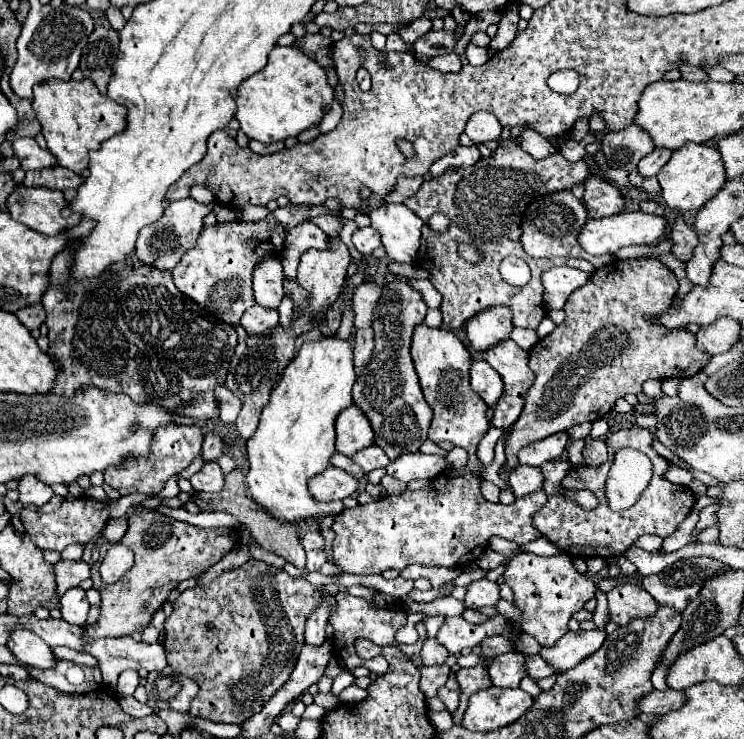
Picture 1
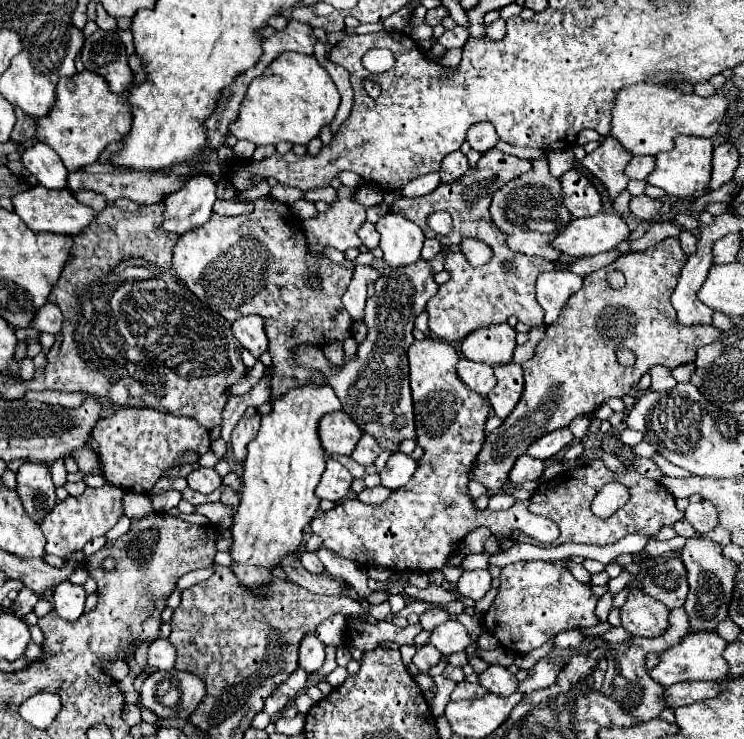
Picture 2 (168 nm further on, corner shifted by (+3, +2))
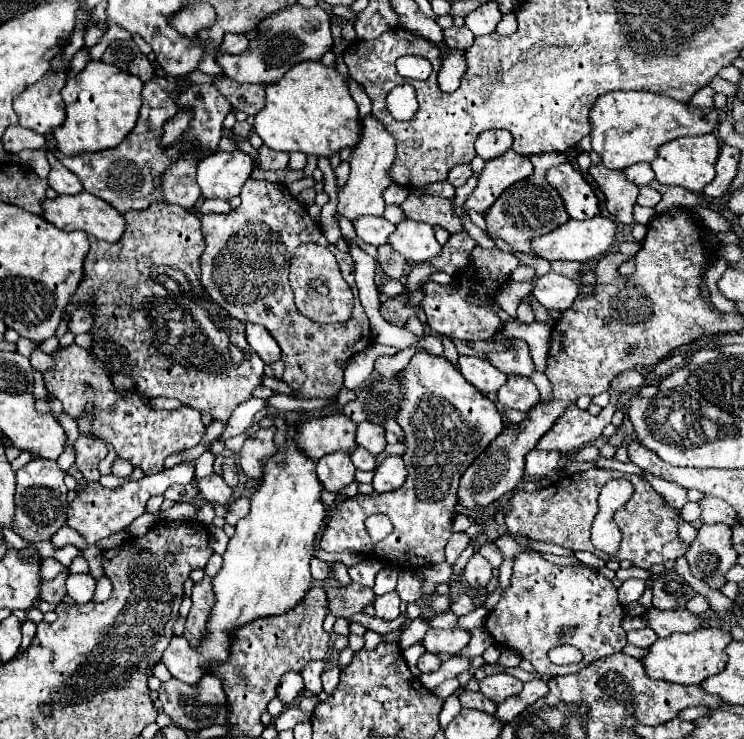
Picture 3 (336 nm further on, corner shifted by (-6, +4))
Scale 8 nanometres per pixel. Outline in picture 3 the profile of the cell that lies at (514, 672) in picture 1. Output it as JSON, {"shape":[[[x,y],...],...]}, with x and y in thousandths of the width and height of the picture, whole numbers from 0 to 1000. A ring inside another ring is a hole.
{"shape":[[[665,911],[665,913],[660,913],[660,916],[652,916],[652,919],[644,924],[644,930],[647,930],[647,938],[649,938],[655,946],[660,946],[663,951],[671,954],[671,951],[679,949],[681,943],[690,943],[690,940],[700,938],[703,924],[700,924],[695,916],[690,916],[690,913]]]}

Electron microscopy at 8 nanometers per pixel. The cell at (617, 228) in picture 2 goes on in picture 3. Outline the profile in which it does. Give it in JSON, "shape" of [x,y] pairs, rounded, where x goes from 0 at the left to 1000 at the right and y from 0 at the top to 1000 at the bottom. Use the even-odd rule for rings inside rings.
{"shape":[[[802,291],[786,299],[765,296],[759,304],[743,310],[741,315],[719,321],[714,326],[714,340],[722,348],[735,350],[735,353],[792,353],[792,350],[800,350],[816,342],[816,337],[827,326],[827,315],[829,315],[829,304],[821,296],[816,296],[813,291]]]}

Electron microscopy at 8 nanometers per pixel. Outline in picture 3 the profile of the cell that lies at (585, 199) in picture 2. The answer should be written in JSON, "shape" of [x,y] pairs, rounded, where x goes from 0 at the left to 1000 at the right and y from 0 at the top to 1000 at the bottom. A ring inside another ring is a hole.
{"shape":[[[767,221],[735,229],[733,242],[754,264],[759,286],[767,296],[794,296],[805,291],[805,272],[794,250],[781,240],[781,234]]]}

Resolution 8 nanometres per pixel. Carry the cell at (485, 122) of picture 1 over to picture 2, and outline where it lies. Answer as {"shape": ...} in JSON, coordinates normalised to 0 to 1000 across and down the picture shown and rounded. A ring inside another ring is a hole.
{"shape":[[[645,164],[645,166],[637,166],[632,175],[629,175],[629,194],[634,202],[651,207],[656,202],[661,202],[669,191],[669,180],[664,175],[661,166],[656,164]]]}

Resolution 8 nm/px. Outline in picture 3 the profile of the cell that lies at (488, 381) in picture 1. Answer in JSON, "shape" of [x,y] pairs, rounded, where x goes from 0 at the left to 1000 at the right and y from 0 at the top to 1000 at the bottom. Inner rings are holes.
{"shape":[[[636,480],[617,483],[617,502],[633,521],[638,521],[652,535],[671,529],[671,524],[676,524],[681,516],[681,510],[673,507],[671,499],[657,494],[657,488]]]}

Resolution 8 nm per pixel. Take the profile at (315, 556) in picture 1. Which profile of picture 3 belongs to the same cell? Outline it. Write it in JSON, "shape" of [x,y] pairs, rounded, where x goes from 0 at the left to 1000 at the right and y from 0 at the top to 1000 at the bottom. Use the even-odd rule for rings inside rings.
{"shape":[[[421,754],[421,759],[418,759],[418,781],[426,783],[426,786],[440,783],[442,781],[442,762]]]}

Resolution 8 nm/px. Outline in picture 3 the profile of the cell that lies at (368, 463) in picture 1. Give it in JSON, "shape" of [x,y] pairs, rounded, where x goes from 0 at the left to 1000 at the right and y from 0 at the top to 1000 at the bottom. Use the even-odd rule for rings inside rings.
{"shape":[[[488,570],[480,575],[480,602],[491,605],[493,610],[509,616],[515,613],[520,597],[517,597],[517,581],[501,570]]]}

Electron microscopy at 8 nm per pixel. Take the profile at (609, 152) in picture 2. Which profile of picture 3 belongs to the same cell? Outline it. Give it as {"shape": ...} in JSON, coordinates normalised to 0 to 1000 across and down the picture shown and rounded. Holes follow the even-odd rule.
{"shape":[[[794,223],[792,237],[805,250],[805,256],[813,264],[813,283],[821,294],[827,294],[835,304],[851,304],[851,280],[859,256],[840,245],[837,231],[813,229],[810,223]]]}

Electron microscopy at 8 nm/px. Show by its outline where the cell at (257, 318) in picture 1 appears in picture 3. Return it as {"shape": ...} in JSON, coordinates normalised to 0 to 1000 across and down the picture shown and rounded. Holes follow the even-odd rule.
{"shape":[[[332,440],[332,461],[340,470],[340,475],[359,491],[370,491],[378,483],[378,472],[372,461],[362,453],[362,448],[353,440]]]}

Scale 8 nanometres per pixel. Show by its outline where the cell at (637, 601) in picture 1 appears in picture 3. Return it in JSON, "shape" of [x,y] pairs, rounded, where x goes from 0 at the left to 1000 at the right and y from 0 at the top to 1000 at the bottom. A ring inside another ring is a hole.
{"shape":[[[872,824],[867,829],[867,838],[886,862],[899,862],[905,857],[931,857],[945,848],[945,838],[923,824],[899,827],[899,829],[886,829],[886,824]]]}

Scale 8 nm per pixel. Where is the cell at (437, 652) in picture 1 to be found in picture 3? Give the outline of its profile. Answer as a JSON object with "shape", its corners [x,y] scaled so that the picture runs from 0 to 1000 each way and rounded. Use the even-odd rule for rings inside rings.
{"shape":[[[569,884],[569,886],[563,889],[563,894],[560,894],[560,903],[563,903],[566,911],[582,911],[582,908],[590,905],[590,900],[593,900],[593,894],[590,894],[590,889],[582,886],[582,884]]]}

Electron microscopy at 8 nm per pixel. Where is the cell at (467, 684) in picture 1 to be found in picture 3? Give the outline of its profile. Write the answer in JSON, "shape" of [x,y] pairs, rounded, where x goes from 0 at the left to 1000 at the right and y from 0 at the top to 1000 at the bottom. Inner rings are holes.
{"shape":[[[625,935],[620,943],[620,957],[625,959],[641,959],[641,962],[649,962],[649,965],[665,965],[668,959],[668,951],[657,949],[655,943],[649,943],[649,938],[641,938],[641,935]]]}

